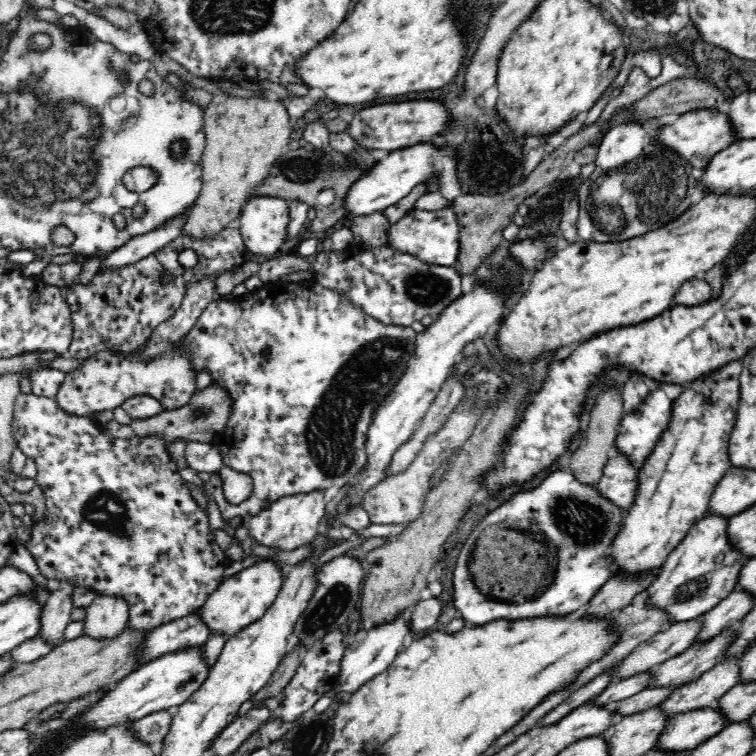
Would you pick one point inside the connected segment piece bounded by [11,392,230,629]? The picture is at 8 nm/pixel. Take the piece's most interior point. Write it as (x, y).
(120, 519)

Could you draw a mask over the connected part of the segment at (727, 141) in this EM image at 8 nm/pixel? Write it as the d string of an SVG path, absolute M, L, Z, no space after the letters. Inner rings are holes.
M698 109L694 112L682 114L671 126L661 126L661 134L658 137L660 143L678 152L688 162L692 163L695 169L703 172L708 168L714 154L722 152L724 148L736 143L736 129L732 125L732 119L726 112L717 112L713 109Z

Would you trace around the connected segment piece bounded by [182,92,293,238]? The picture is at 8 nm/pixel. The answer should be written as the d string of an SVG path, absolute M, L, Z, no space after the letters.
M220 92L202 110L205 147L202 153L203 184L198 198L189 208L182 233L196 237L212 236L220 229L235 224L242 205L268 176L270 167L291 144L292 125L284 102L264 97L243 98Z

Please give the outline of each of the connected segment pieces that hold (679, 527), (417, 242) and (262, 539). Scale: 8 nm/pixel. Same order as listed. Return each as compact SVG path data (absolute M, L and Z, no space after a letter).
M730 362L718 370L706 373L694 380L690 389L674 400L672 422L664 432L652 454L641 465L640 488L632 508L626 512L625 523L621 534L614 540L613 560L617 563L616 572L620 569L626 573L637 573L654 567L662 567L668 554L674 550L688 530L708 513L710 498L714 494L718 481L730 470L731 462L728 454L730 436L734 430L740 402L741 363Z
M414 208L396 224L391 224L388 244L394 245L402 252L420 257L424 262L452 267L459 256L459 230L456 215L451 208L444 208L438 212Z
M314 489L308 492L287 494L274 499L264 510L246 521L254 544L291 551L300 547L310 546L321 531L325 519L326 502L324 489Z

